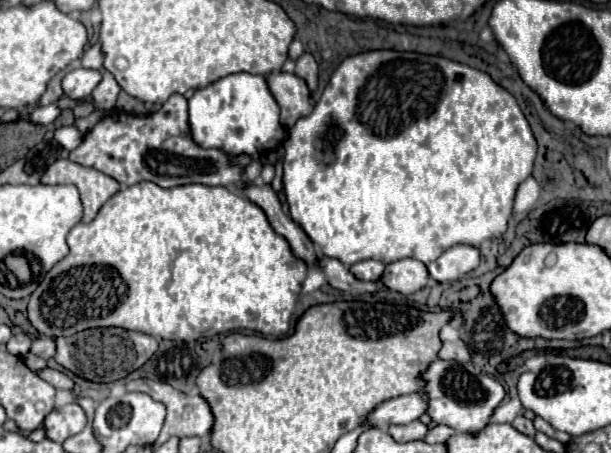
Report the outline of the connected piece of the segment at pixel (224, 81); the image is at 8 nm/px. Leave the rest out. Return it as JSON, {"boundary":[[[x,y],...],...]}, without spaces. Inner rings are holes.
{"boundary":[[[230,73],[196,89],[188,99],[188,121],[194,143],[204,149],[222,149],[226,155],[250,155],[254,159],[282,147],[286,131],[280,125],[280,109],[266,79],[252,73]],[[234,107],[238,107],[234,111]]]}

